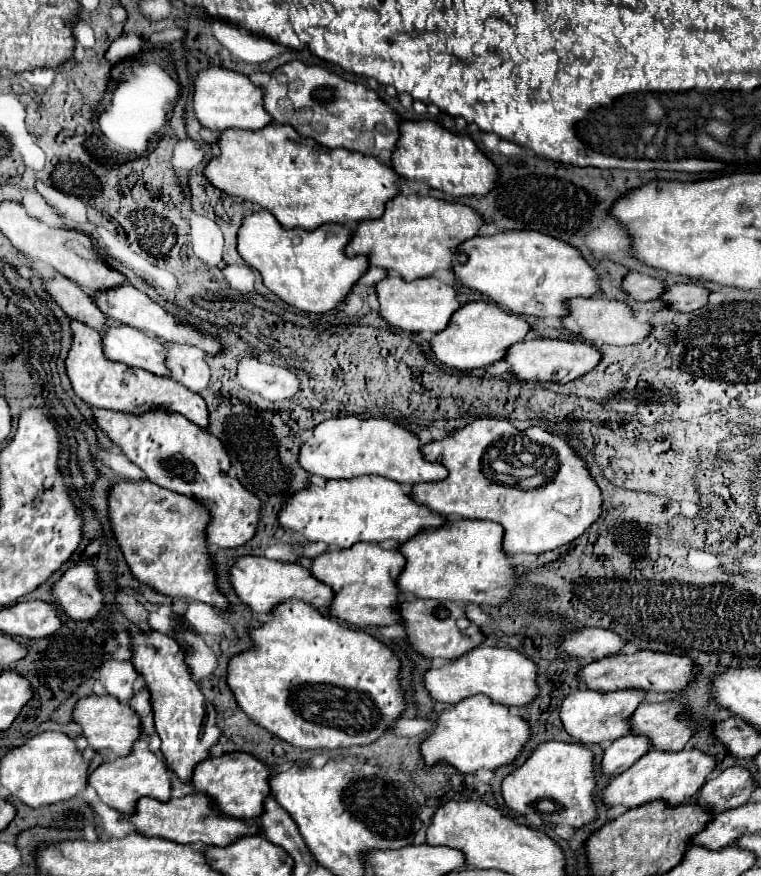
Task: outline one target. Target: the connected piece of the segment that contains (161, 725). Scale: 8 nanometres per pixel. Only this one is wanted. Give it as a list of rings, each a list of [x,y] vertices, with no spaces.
[[[137,632],[131,636],[131,640],[135,646],[131,662],[141,672],[151,692],[155,730],[161,738],[161,754],[165,756],[169,770],[175,772],[183,784],[191,784],[195,766],[211,756],[209,752],[219,742],[221,730],[215,722],[209,722],[209,726],[205,726],[205,696],[191,678],[189,666],[185,662],[185,650],[179,646],[179,642],[159,632]]]

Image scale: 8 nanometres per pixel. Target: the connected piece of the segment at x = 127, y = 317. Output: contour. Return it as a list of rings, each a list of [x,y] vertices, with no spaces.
[[[125,284],[125,286],[119,286],[115,290],[107,290],[107,292],[99,292],[95,296],[95,302],[97,306],[117,324],[125,324],[125,326],[131,326],[131,328],[137,328],[137,330],[143,330],[143,332],[149,332],[149,334],[155,334],[157,338],[161,338],[163,342],[175,342],[175,344],[187,344],[187,346],[195,346],[199,350],[203,350],[205,354],[213,356],[213,354],[219,354],[223,350],[223,344],[219,342],[219,338],[215,334],[207,334],[207,332],[201,332],[197,326],[193,326],[191,322],[185,322],[181,320],[179,316],[167,312],[163,306],[159,306],[157,302],[153,302],[145,292],[133,288],[131,284]]]

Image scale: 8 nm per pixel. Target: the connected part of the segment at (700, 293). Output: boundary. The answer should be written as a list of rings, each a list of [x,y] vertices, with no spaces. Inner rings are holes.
[[[673,284],[663,294],[663,300],[671,304],[671,308],[679,312],[695,312],[709,302],[709,290],[703,284]]]

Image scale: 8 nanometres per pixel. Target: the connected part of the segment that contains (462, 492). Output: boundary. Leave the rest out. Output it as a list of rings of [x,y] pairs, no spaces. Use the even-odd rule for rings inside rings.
[[[479,418],[445,440],[423,446],[423,456],[431,462],[441,462],[447,466],[449,476],[439,482],[423,482],[413,486],[413,498],[433,512],[451,519],[499,522],[505,528],[507,542],[503,546],[507,554],[541,554],[565,546],[585,534],[601,516],[603,496],[597,482],[591,478],[585,460],[569,446],[565,438],[543,430],[541,426],[517,430],[507,420]],[[511,434],[523,434],[523,438],[531,438],[531,442],[539,442],[539,446],[551,446],[551,450],[555,450],[561,466],[551,482],[533,490],[521,490],[505,486],[487,476],[483,462],[507,458],[509,452],[503,448],[503,438],[511,438]]]

